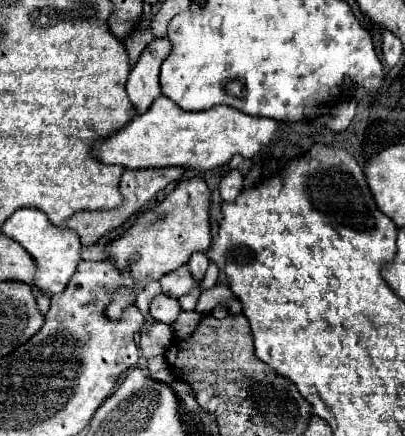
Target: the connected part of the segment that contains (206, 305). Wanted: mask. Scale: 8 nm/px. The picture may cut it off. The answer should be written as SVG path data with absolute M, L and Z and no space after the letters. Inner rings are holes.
M225 284L221 286L215 285L211 289L203 291L195 310L200 315L205 316L217 305L226 307L231 315L242 313L241 303L233 296L232 292Z

